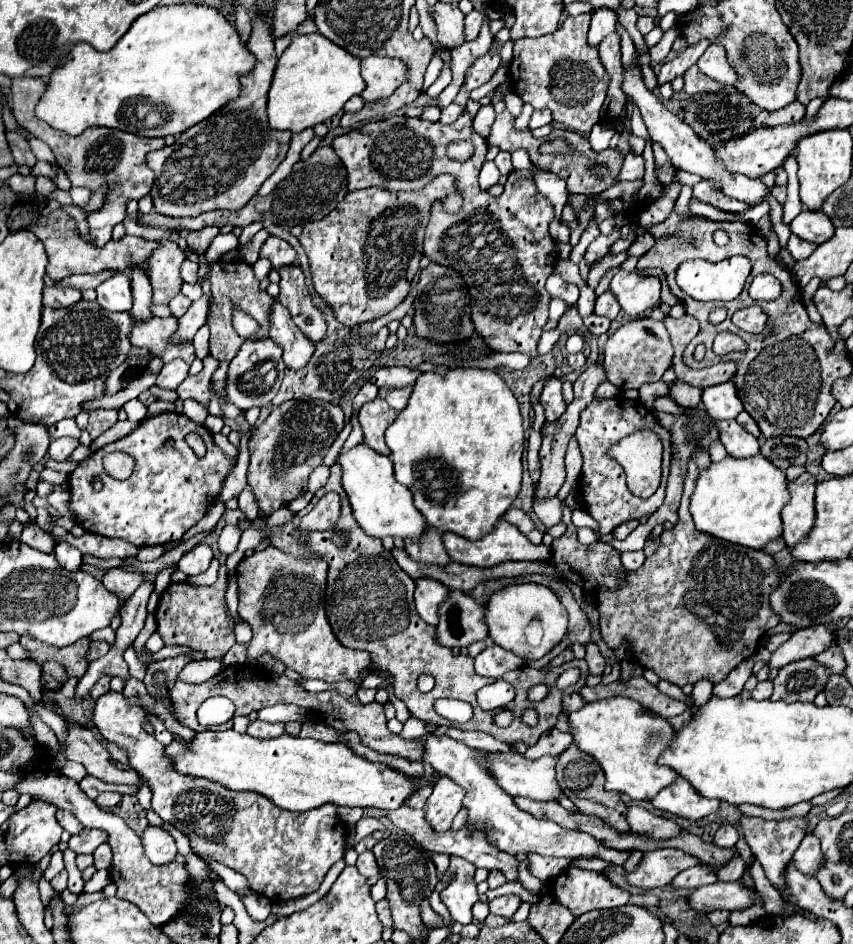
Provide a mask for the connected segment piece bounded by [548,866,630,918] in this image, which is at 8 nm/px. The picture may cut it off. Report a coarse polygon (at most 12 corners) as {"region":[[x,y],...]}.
{"region":[[574,866],[548,888],[576,918],[624,906],[630,892]]}

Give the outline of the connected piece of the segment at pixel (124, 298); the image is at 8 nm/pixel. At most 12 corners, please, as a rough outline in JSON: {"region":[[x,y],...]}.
{"region":[[118,272],[96,288],[106,312],[130,312],[132,286]]}

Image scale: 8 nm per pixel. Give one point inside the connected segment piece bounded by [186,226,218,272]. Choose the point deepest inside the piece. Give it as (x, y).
(201, 239)

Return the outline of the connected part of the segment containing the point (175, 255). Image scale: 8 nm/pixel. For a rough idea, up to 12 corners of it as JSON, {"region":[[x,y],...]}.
{"region":[[162,240],[148,258],[154,304],[168,304],[182,290],[186,260],[176,242]]}

